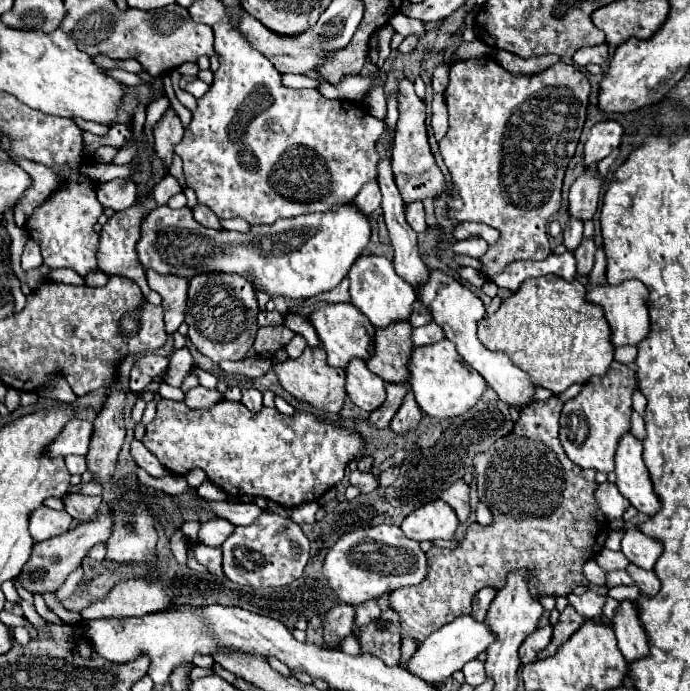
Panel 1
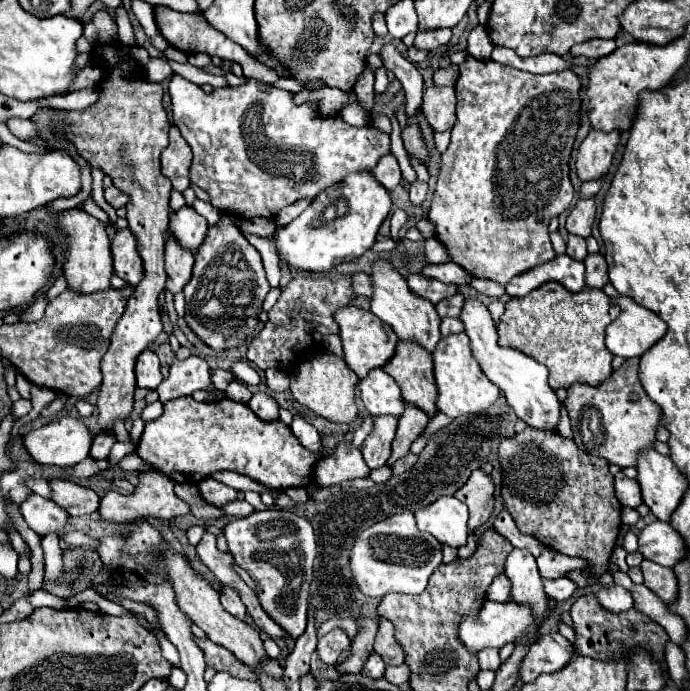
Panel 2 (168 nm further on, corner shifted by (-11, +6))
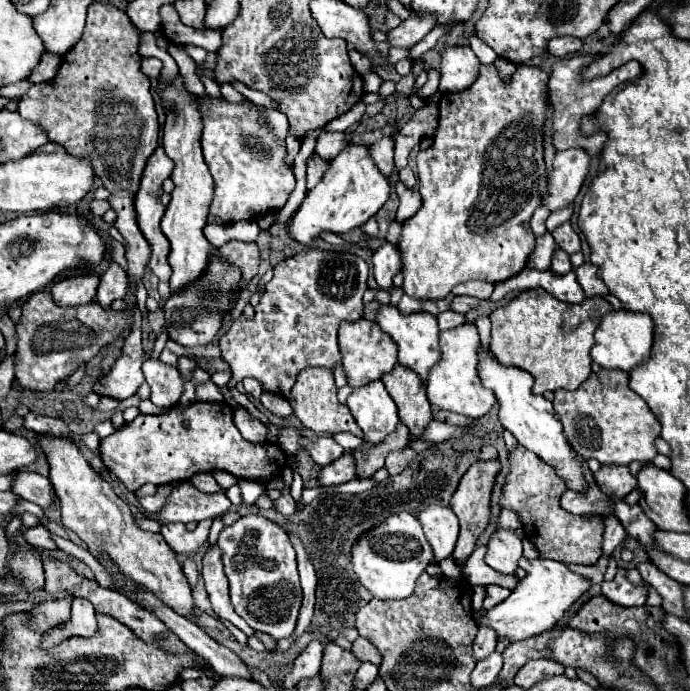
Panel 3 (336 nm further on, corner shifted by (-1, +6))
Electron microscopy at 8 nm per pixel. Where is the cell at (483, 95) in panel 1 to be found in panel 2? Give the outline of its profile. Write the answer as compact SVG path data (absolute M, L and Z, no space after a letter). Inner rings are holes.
M468 58L464 64L460 64L460 78L456 82L456 126L452 128L452 140L448 150L442 154L440 160L440 174L438 174L438 186L432 198L432 206L428 212L428 220L434 224L434 232L436 238L444 244L446 252L448 252L448 260L456 262L458 266L462 266L470 276L476 278L488 278L500 284L508 284L514 276L528 272L530 268L552 260L556 256L550 236L548 236L548 222L552 216L560 216L564 210L568 210L572 198L574 198L574 190L568 178L568 160L570 160L570 152L572 152L572 144L574 144L574 134L578 128L578 120L580 120L580 82L578 76L572 70L564 70L564 72L554 72L554 74L530 74L530 72L522 72L504 64L498 64L494 60L488 62L480 62L474 58Z

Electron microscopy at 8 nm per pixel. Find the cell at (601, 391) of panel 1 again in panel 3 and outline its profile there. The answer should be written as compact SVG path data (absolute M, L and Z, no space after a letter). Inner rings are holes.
M600 370L598 374L590 374L586 384L582 384L582 388L578 390L554 392L554 408L558 420L564 426L564 436L568 438L570 446L586 460L596 458L600 464L628 466L630 462L650 462L658 454L654 448L654 440L660 434L660 424L642 396L634 394L628 388L628 374L624 370Z

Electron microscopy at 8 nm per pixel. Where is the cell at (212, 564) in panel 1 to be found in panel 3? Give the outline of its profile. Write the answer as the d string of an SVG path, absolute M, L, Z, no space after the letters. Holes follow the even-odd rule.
M202 520L198 522L194 532L188 532L184 524L164 524L160 534L164 540L170 544L170 548L178 554L188 554L188 552L198 552L200 546L206 544L208 530L210 530L212 520Z

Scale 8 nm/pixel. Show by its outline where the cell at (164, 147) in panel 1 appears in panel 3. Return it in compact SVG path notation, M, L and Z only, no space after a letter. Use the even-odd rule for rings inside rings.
M158 146L156 152L150 156L146 168L144 168L144 174L142 174L142 182L140 182L140 190L138 190L138 196L134 200L134 206L136 206L136 212L138 212L138 220L140 220L140 228L142 228L142 234L146 236L146 240L150 242L152 246L152 258L150 258L150 272L158 276L160 282L170 282L170 276L172 276L172 268L168 264L168 256L170 256L170 240L164 236L162 228L160 228L160 220L164 216L164 206L160 202L160 194L162 194L162 182L166 178L170 178L172 170L174 170L174 160L170 160L164 152L164 146Z

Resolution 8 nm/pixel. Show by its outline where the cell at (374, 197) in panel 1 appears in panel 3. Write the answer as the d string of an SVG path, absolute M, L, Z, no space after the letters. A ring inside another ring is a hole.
M382 138L382 140L376 140L370 148L370 158L374 160L376 168L388 178L392 174L392 168L394 168L394 142L390 138Z

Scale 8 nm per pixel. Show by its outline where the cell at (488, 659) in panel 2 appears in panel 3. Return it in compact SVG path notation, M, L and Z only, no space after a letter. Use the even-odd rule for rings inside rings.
M480 628L478 634L476 634L476 640L472 644L474 648L474 658L476 660L482 660L486 656L490 656L496 648L496 636L494 632L490 632L490 628Z

